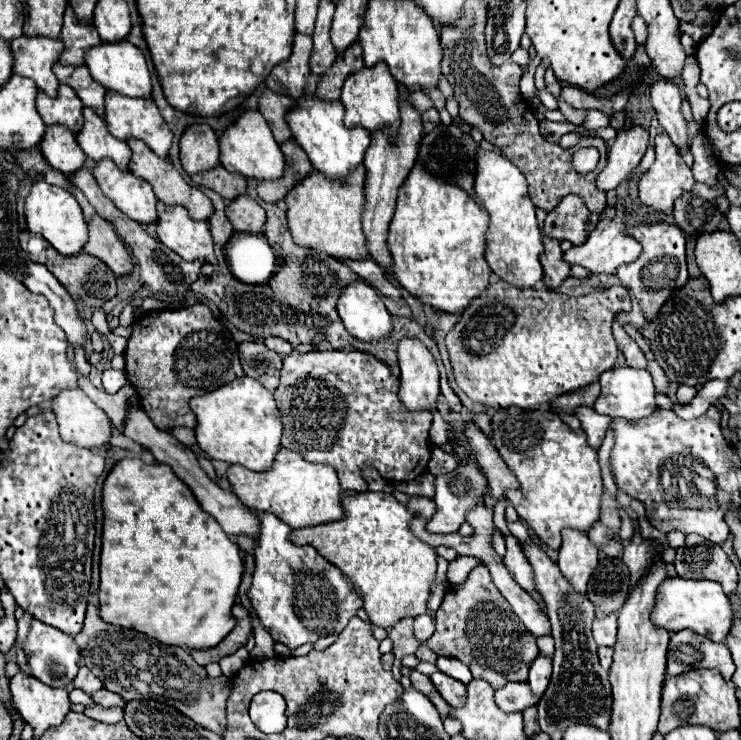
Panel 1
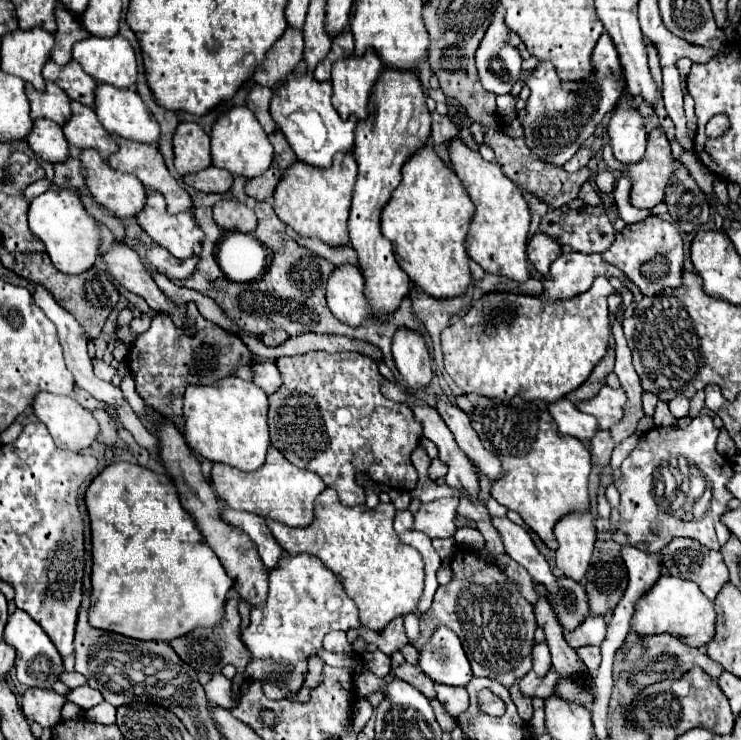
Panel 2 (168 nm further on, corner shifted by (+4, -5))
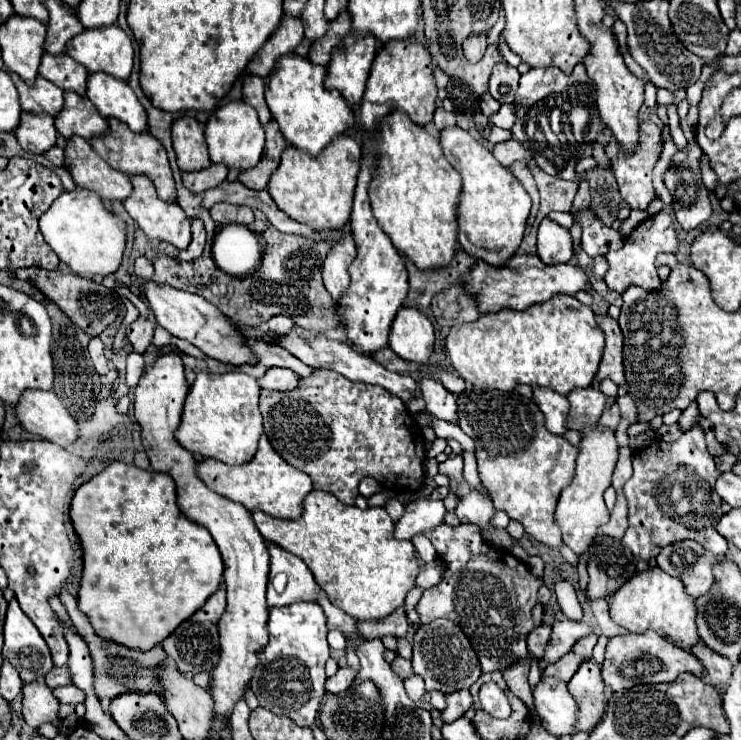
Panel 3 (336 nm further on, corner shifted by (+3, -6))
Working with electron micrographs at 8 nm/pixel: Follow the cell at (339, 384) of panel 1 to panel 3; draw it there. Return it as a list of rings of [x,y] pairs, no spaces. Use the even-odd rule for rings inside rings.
[[[317,369],[311,377],[301,377],[301,385],[295,391],[261,393],[259,409],[271,447],[289,465],[305,471],[313,481],[313,489],[331,493],[345,505],[355,503],[355,497],[359,495],[357,485],[363,477],[373,477],[379,485],[393,489],[395,493],[411,491],[413,487],[417,491],[423,485],[423,461],[427,449],[425,439],[421,437],[421,429],[415,421],[411,421],[405,403],[377,385],[361,385],[341,377],[337,371]]]

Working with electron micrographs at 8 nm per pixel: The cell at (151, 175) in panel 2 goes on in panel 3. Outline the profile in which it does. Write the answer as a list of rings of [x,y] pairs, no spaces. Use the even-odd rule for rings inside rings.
[[[107,119],[109,123],[109,131],[107,135],[101,135],[101,137],[95,137],[91,143],[91,147],[117,171],[123,171],[123,173],[143,173],[147,175],[159,197],[163,201],[175,201],[175,181],[173,181],[173,175],[171,175],[171,167],[169,167],[169,161],[167,161],[167,153],[165,153],[165,147],[159,143],[159,139],[155,139],[149,131],[145,133],[133,133],[131,129],[127,129],[125,123],[117,121],[117,119]]]

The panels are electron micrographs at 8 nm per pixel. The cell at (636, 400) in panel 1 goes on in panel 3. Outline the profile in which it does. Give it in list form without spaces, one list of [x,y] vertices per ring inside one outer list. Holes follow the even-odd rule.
[[[587,387],[587,389],[573,389],[573,393],[567,395],[569,399],[569,419],[567,429],[583,429],[587,423],[595,425],[601,417],[601,411],[605,409],[605,403],[611,405],[613,399],[605,397],[599,389]]]

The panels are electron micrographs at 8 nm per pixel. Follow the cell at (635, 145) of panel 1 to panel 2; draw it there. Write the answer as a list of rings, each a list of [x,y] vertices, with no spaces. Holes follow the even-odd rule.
[[[624,94],[608,124],[610,146],[614,156],[622,164],[634,164],[644,158],[646,152],[646,130],[638,110],[632,108],[632,96]]]

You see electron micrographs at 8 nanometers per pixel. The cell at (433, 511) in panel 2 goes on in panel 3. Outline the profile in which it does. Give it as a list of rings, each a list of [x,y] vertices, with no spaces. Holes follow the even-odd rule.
[[[417,499],[405,505],[401,521],[395,521],[395,539],[411,539],[417,533],[437,527],[443,523],[445,505],[435,499]]]

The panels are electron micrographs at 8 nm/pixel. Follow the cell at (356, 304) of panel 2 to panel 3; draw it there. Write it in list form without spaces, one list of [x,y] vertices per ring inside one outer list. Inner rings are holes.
[[[351,235],[341,237],[341,241],[337,241],[337,245],[331,247],[321,271],[323,271],[323,283],[327,291],[331,293],[333,301],[341,299],[341,295],[345,293],[349,285],[347,267],[353,263],[355,257],[357,257],[357,249],[355,249],[355,241]]]

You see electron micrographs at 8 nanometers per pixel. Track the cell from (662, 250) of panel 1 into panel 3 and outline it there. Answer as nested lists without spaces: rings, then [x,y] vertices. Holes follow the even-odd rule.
[[[659,211],[655,215],[651,215],[647,221],[643,221],[625,241],[625,245],[619,251],[609,251],[605,257],[609,261],[609,271],[605,275],[605,283],[609,289],[617,291],[617,293],[625,293],[627,287],[637,285],[643,289],[659,289],[661,287],[661,279],[657,275],[657,267],[655,267],[655,257],[663,251],[671,251],[677,253],[679,247],[679,237],[673,225],[673,217],[667,211]]]

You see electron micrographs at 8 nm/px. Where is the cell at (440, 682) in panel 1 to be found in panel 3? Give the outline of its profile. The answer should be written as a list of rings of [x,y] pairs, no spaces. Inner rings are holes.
[[[465,689],[449,693],[445,697],[447,697],[447,709],[441,713],[445,723],[451,723],[451,721],[463,717],[463,713],[471,707],[471,693],[465,691]]]

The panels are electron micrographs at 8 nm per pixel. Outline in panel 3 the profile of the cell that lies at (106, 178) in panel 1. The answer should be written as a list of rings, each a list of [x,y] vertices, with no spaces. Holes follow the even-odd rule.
[[[71,137],[65,147],[65,169],[81,189],[99,193],[107,201],[123,201],[131,195],[131,181],[125,173],[111,169],[83,137]]]

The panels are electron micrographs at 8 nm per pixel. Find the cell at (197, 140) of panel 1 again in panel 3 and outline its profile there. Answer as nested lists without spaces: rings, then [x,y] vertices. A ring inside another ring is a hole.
[[[183,115],[173,123],[173,149],[181,171],[201,171],[211,165],[203,129],[189,115]]]

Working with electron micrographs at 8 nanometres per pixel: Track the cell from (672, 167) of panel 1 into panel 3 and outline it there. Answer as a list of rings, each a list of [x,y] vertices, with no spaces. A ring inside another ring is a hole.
[[[641,121],[639,123],[639,143],[631,153],[625,153],[621,149],[621,145],[617,145],[615,137],[611,137],[611,141],[607,143],[605,153],[611,161],[611,171],[617,179],[619,193],[621,193],[623,201],[631,209],[647,209],[647,205],[655,199],[655,189],[651,185],[651,171],[653,171],[653,167],[659,159],[659,153],[661,153],[661,129],[653,121]]]

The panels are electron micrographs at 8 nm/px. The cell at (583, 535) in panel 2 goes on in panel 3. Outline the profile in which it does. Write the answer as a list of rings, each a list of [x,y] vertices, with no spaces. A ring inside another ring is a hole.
[[[589,425],[589,429],[581,429],[581,445],[577,457],[577,473],[571,485],[561,491],[557,503],[557,521],[563,533],[563,543],[575,551],[577,555],[585,553],[597,533],[597,527],[609,521],[609,509],[605,507],[603,493],[611,485],[611,475],[619,457],[619,445],[615,439],[615,431],[603,425]]]

